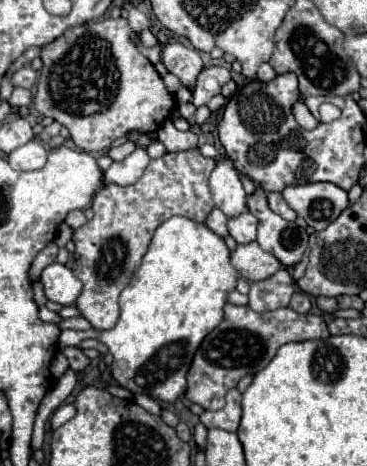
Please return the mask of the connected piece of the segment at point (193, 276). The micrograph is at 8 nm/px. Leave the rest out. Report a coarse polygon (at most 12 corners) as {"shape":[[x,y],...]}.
{"shape":[[172,217],[120,293],[108,347],[132,395],[174,403],[222,321],[222,237]]}

